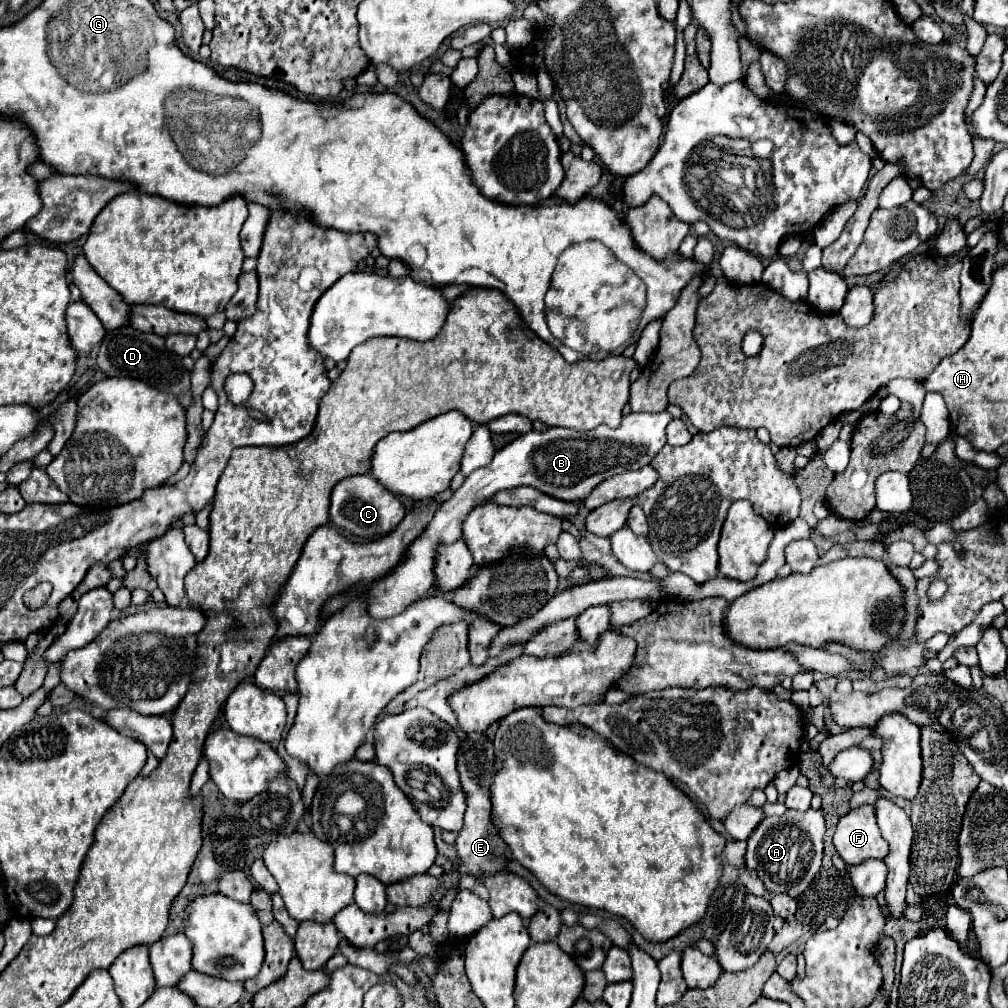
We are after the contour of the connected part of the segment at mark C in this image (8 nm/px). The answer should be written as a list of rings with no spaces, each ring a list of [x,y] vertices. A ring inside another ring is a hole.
[[[367,473],[367,475],[347,477],[335,485],[335,489],[331,493],[329,513],[331,513],[333,525],[351,531],[357,537],[375,539],[375,537],[383,537],[383,535],[391,533],[401,523],[401,519],[405,517],[407,511],[397,495],[393,495],[391,491],[385,491],[385,487],[381,487],[373,479],[373,475]]]

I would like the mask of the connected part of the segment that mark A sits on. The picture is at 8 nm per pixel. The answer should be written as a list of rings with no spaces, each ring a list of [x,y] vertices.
[[[789,809],[781,817],[765,817],[759,827],[751,833],[745,867],[755,871],[763,881],[769,893],[787,893],[799,897],[813,883],[811,879],[819,873],[823,857],[823,835],[825,835],[825,817],[821,811],[793,811]]]

